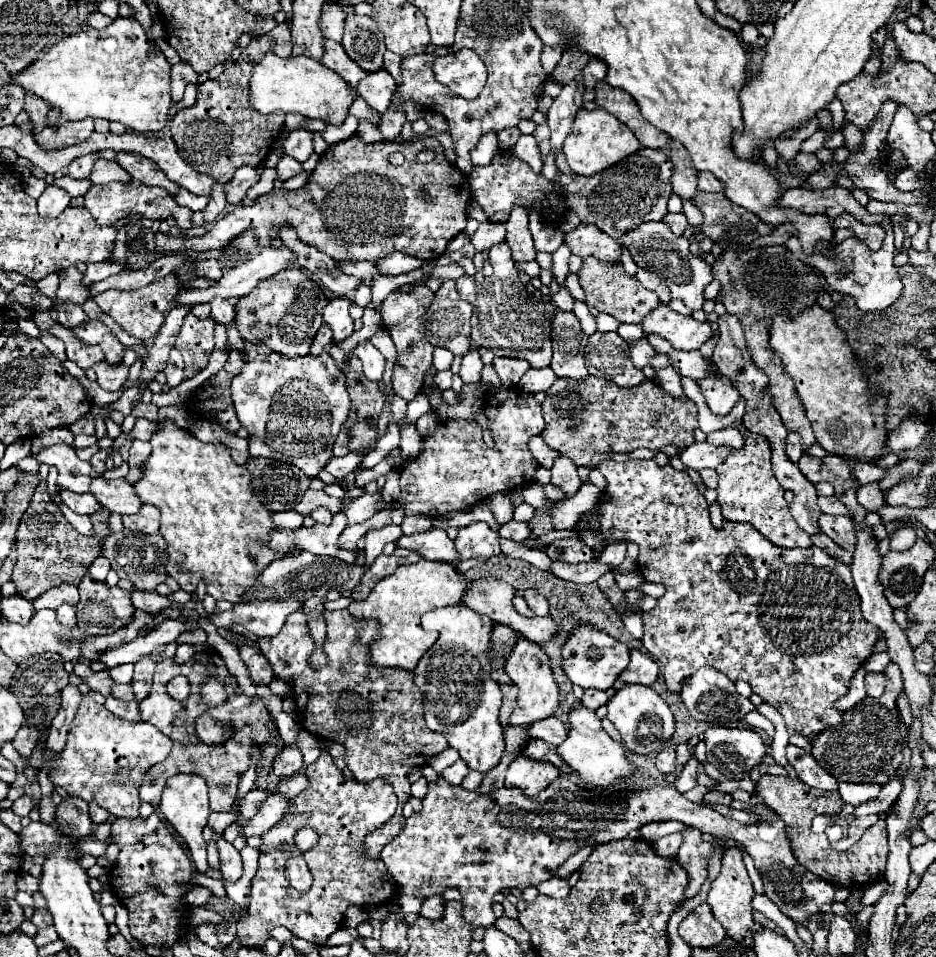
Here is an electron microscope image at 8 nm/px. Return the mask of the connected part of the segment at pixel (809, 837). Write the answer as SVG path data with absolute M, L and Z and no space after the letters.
M764 775L756 781L754 793L762 799L766 807L770 807L776 815L780 815L786 823L786 835L790 839L790 847L794 851L794 857L798 863L814 873L816 877L828 881L834 887L846 887L850 891L862 889L868 883L878 881L878 877L884 877L886 869L886 857L888 857L888 841L886 841L886 825L878 823L862 835L862 839L852 845L848 851L836 851L830 847L828 839L818 839L814 833L810 833L810 821L820 813L840 813L840 795L836 791L818 791L814 787L808 787L802 781L792 781L790 777L776 777L776 775Z

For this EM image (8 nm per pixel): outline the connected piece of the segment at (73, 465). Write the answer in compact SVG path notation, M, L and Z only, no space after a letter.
M50 445L32 457L42 465L54 465L58 469L58 489L68 489L74 493L86 493L90 489L92 465L88 461L78 459L74 447Z

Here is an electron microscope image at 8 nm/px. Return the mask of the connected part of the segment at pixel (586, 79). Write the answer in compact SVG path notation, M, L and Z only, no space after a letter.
M592 57L590 63L586 63L583 71L583 87L588 90L584 93L584 101L592 101L594 99L594 89L592 89L597 81L602 81L606 77L606 63L602 63L600 59Z

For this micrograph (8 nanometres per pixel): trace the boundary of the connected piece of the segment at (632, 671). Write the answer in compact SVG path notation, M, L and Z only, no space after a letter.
M638 649L630 653L630 665L620 673L622 683L638 683L638 685L652 685L658 677L658 665L648 655Z

